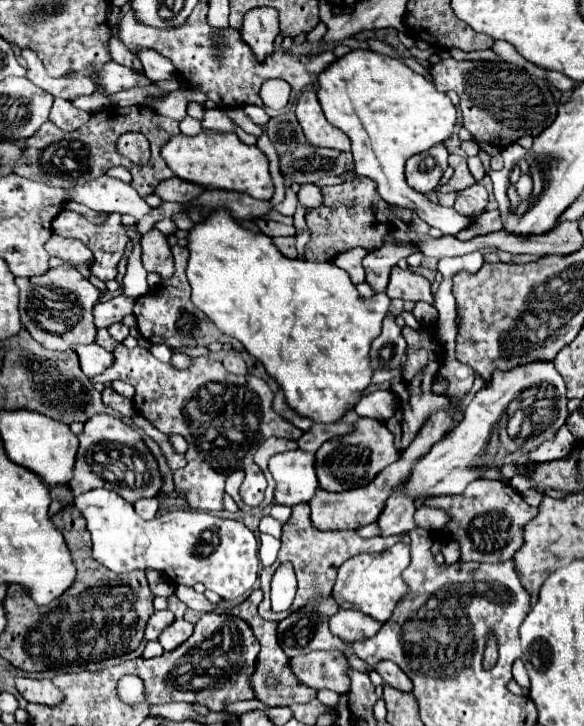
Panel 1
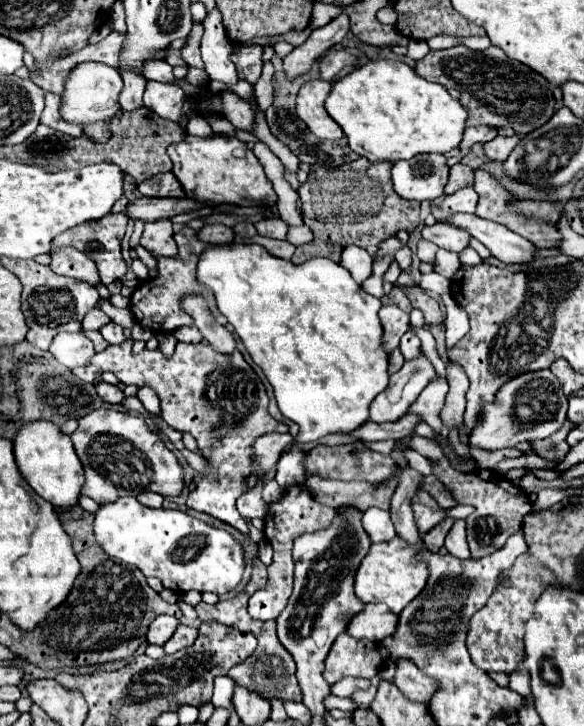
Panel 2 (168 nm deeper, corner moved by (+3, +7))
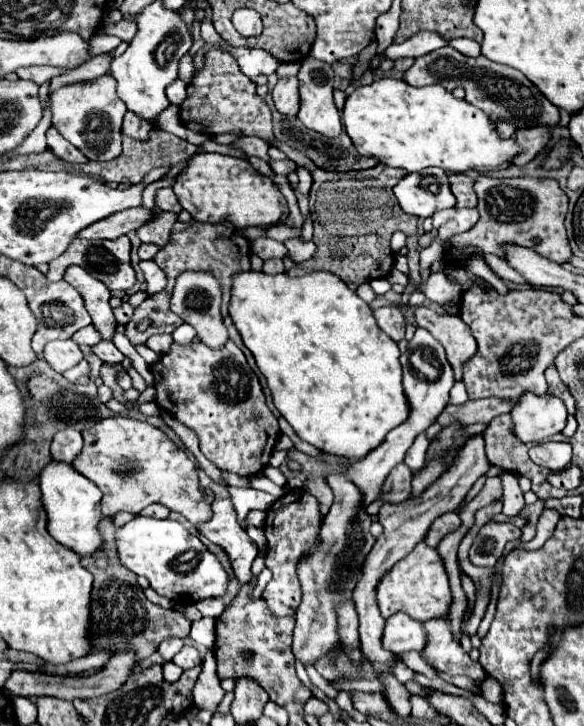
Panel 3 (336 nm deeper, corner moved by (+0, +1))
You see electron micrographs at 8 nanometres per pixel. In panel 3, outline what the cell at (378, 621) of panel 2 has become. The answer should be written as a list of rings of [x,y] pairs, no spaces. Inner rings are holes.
[[[394,613],[386,619],[382,633],[382,647],[390,653],[402,655],[406,651],[422,651],[424,647],[424,629],[420,623],[404,613]]]

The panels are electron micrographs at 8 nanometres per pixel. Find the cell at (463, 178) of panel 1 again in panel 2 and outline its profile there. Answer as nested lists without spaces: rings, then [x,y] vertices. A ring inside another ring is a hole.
[[[457,163],[451,167],[451,173],[449,173],[449,183],[445,187],[445,193],[451,195],[463,187],[471,187],[473,185],[473,169],[463,165],[463,163]]]

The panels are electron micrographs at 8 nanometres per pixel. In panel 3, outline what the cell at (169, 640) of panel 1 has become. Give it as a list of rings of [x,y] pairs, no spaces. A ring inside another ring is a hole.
[[[184,645],[182,651],[180,651],[172,661],[174,661],[178,667],[182,667],[182,669],[192,669],[192,667],[196,667],[196,665],[200,663],[200,653],[198,653],[196,647]]]

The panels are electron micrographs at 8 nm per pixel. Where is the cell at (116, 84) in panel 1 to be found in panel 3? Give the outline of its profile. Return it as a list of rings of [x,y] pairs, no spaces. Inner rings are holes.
[[[108,73],[90,81],[76,81],[72,85],[64,85],[52,93],[52,125],[60,131],[64,139],[68,139],[88,159],[94,161],[108,161],[120,155],[120,129],[124,113],[126,105],[118,99],[116,81]]]

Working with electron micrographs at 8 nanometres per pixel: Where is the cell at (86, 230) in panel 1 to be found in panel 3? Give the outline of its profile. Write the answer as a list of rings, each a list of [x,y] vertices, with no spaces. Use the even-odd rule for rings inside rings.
[[[124,235],[120,239],[112,239],[112,241],[88,241],[88,239],[74,239],[68,249],[56,257],[54,261],[50,261],[50,271],[48,271],[48,279],[50,281],[60,281],[64,275],[64,269],[68,265],[80,265],[84,267],[92,277],[100,279],[108,289],[116,291],[116,289],[130,289],[136,283],[136,275],[134,269],[130,267],[130,239]]]

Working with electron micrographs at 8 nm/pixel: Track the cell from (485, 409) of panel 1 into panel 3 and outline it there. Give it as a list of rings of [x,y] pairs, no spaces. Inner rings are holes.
[[[526,391],[520,395],[518,403],[512,407],[510,411],[512,415],[512,433],[524,441],[524,443],[542,443],[548,441],[548,437],[560,433],[566,425],[566,405],[562,403],[560,397],[552,395],[552,393],[544,393],[544,395],[536,395],[532,391]]]

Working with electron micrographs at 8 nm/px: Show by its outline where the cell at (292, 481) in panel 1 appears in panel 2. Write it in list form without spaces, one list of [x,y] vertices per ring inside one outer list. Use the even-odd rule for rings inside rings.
[[[219,245],[219,247],[213,247],[213,249],[207,249],[201,257],[199,257],[199,265],[197,265],[197,279],[201,285],[213,289],[215,293],[215,299],[217,299],[217,307],[219,311],[227,317],[227,321],[235,327],[235,333],[239,335],[239,339],[243,341],[245,349],[249,351],[251,359],[263,369],[265,377],[269,379],[269,383],[273,385],[273,391],[275,391],[275,399],[277,399],[277,405],[281,409],[281,413],[289,419],[293,419],[295,423],[301,425],[301,429],[295,438],[296,443],[293,445],[289,453],[281,453],[281,459],[277,463],[277,475],[275,475],[275,481],[279,483],[281,489],[291,489],[291,487],[301,487],[305,485],[305,469],[303,469],[303,461],[307,457],[307,452],[302,449],[302,446],[306,443],[316,441],[321,437],[329,434],[341,434],[351,433],[355,429],[359,429],[363,423],[369,421],[369,405],[373,403],[373,399],[383,393],[389,385],[389,353],[383,349],[381,345],[381,323],[379,323],[379,317],[377,317],[377,311],[381,307],[381,301],[369,293],[365,293],[361,289],[359,283],[355,283],[355,279],[351,277],[351,273],[337,265],[335,261],[331,259],[321,259],[321,257],[315,257],[315,259],[309,259],[305,261],[303,265],[293,265],[291,261],[285,261],[285,259],[277,259],[273,255],[269,255],[263,247],[259,245]]]

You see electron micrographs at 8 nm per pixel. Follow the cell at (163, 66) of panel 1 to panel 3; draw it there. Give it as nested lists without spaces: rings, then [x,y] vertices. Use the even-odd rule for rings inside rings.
[[[176,79],[174,83],[170,83],[166,87],[166,97],[170,103],[174,105],[180,105],[184,99],[186,99],[186,83],[182,79]]]

